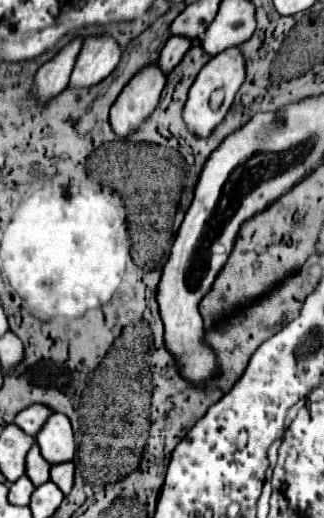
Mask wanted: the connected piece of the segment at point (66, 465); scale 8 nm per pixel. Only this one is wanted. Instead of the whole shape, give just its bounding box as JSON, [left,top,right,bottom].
[51,462,75,494]

